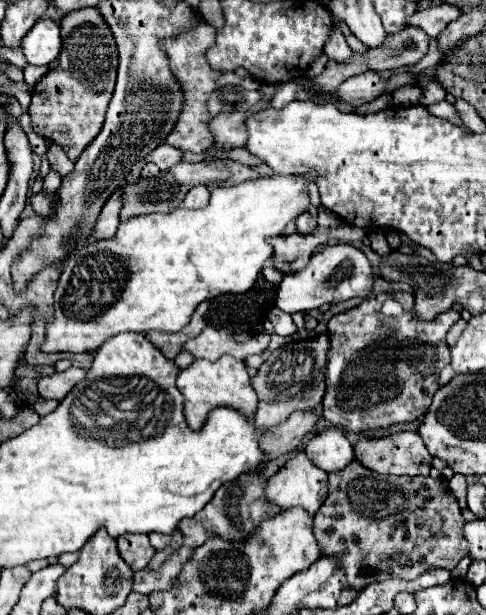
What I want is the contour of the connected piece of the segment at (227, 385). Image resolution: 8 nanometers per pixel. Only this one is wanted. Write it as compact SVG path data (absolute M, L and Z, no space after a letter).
M222 355L218 361L196 359L192 365L182 369L176 379L176 387L184 395L184 417L190 429L200 429L208 411L220 405L228 405L240 409L246 417L254 417L256 413L256 391L250 383L250 375L244 367L244 361L234 359L232 355Z

